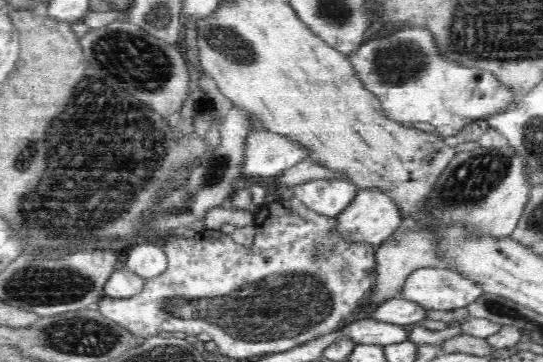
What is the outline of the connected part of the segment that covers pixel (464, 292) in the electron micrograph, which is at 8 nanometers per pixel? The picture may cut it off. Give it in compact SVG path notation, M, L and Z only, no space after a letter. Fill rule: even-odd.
M430 266L415 270L404 283L401 297L431 310L450 311L475 302L484 290L455 270Z

